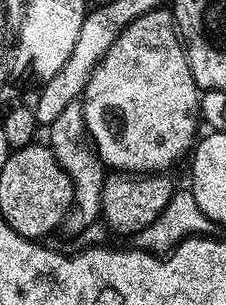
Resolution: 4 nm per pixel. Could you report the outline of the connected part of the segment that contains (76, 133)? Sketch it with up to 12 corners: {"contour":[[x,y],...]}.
{"contour":[[82,102],[50,123],[51,152],[73,181],[66,230],[100,222],[109,171]]}

